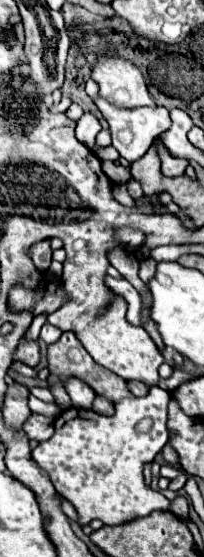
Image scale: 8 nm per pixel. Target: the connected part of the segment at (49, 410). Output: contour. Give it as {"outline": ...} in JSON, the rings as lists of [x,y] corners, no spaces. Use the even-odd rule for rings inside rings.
{"outline":[[[32,394],[29,396],[29,404],[32,412],[42,414],[53,420],[61,414],[61,410],[59,407],[57,408],[56,404],[43,402],[35,396],[32,396]]]}

